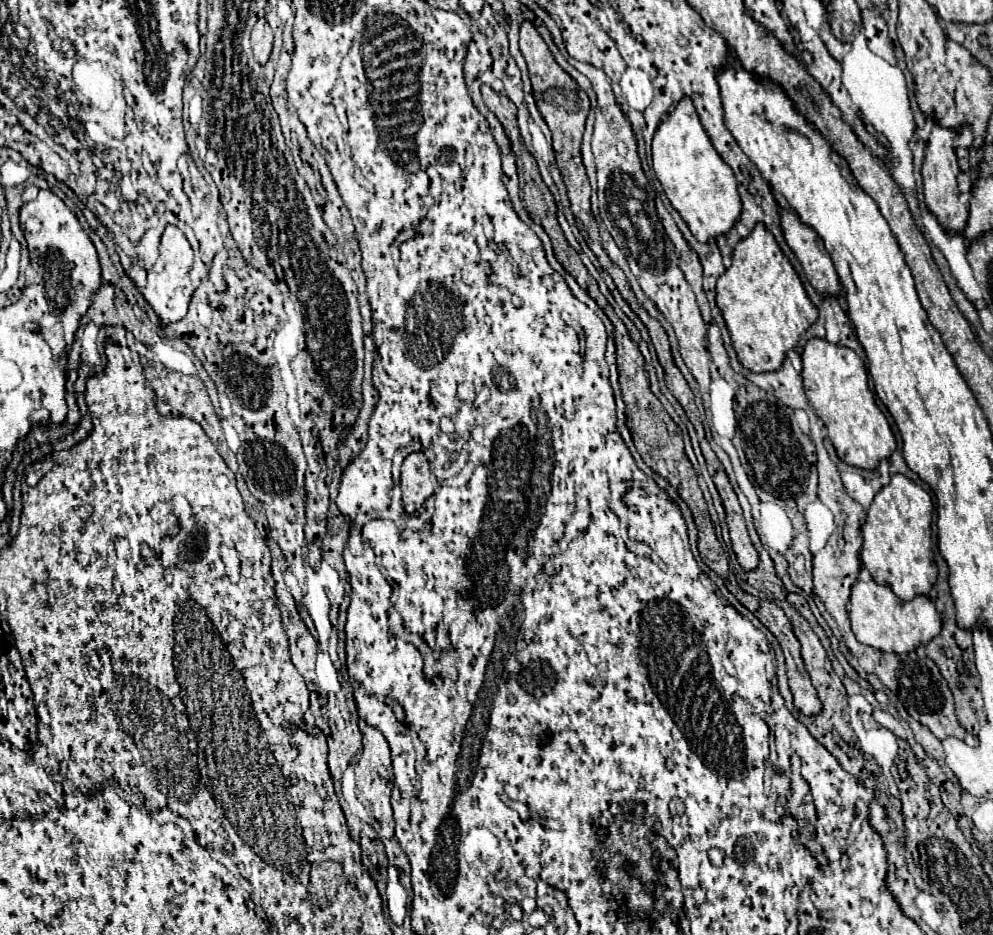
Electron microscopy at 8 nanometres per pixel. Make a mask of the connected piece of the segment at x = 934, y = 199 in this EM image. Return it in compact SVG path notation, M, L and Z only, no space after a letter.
M934 121L930 139L928 139L928 147L926 147L926 157L924 157L924 165L922 165L922 179L924 179L924 203L928 205L928 209L938 217L940 225L946 227L948 231L962 231L966 227L968 221L968 209L966 205L960 203L960 191L956 185L956 177L960 173L958 167L958 157L956 157L956 139L958 139L958 131L956 129L946 129L940 127Z

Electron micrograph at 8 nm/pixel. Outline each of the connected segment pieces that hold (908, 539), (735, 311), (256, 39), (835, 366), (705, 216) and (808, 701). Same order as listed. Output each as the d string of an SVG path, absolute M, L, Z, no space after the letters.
M892 475L892 481L876 493L866 513L862 527L862 565L872 573L876 583L888 585L902 601L928 595L936 583L938 567L932 555L932 511L932 499L920 485L904 475Z
M764 223L734 247L732 267L720 275L716 293L738 359L754 373L776 371L798 337L818 319L818 309L808 299L798 273Z
M258 19L256 25L252 27L252 49L254 49L254 59L258 63L264 65L270 59L272 41L274 41L274 33L272 33L268 21L266 19Z
M812 337L802 351L802 379L806 397L816 415L824 421L830 443L844 463L860 469L876 469L880 459L886 459L896 449L890 423L876 405L876 399L868 387L864 361L856 351L844 345L832 345L820 337Z
M682 97L668 119L658 125L652 139L652 167L668 201L682 215L700 243L726 235L740 219L742 203L734 171L716 153L700 123L696 107L688 97Z
M786 655L786 667L788 667L788 681L790 681L790 689L794 695L794 707L810 717L820 713L820 699L816 695L816 689L810 681L810 675L804 669L802 657L794 657L794 655Z

